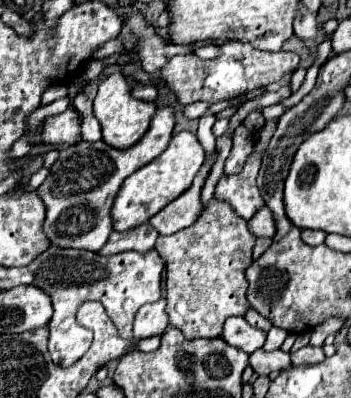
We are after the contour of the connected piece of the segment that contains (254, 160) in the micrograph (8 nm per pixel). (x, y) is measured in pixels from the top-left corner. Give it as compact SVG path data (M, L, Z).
M252 152L242 172L222 174L214 188L214 198L230 204L232 210L244 220L250 220L264 206L264 200L256 186L256 176L260 170L262 156L264 152Z

